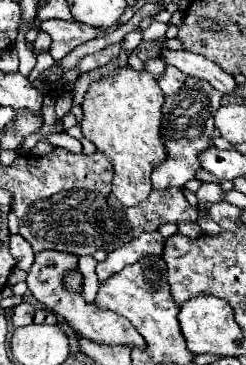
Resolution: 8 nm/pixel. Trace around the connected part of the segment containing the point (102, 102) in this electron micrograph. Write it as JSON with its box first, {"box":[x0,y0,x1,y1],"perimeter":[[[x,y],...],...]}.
{"box":[80,64,166,206],"perimeter":[[[128,64],[120,68],[118,74],[94,82],[84,96],[84,120],[80,128],[84,132],[84,138],[88,138],[96,146],[96,150],[108,156],[108,160],[112,162],[112,194],[124,206],[136,206],[148,198],[148,194],[152,192],[152,168],[166,156],[160,134],[162,104],[164,94],[158,88],[156,78],[150,72],[134,72],[132,68],[128,68]]]}

